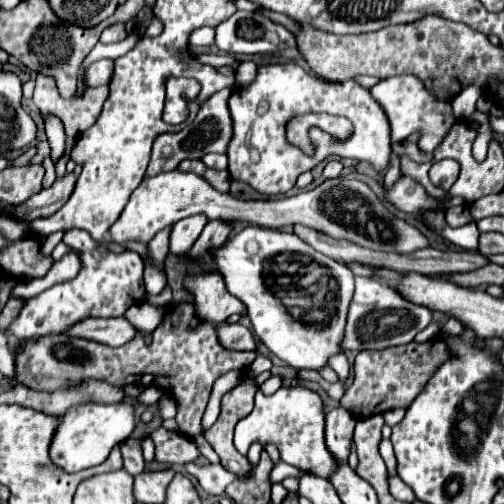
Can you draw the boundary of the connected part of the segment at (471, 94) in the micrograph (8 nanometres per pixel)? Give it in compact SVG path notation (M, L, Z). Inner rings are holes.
M467 87L465 93L459 95L457 105L453 103L453 111L457 113L457 119L469 119L469 117L473 115L475 103L477 103L477 99L479 99L481 93L483 93L483 91L477 89L477 87Z

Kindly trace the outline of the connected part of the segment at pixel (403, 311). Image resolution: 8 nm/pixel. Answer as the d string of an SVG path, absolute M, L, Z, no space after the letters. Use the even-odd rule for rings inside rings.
M355 277L355 295L347 315L343 349L387 349L403 343L411 343L413 337L433 321L433 311L425 305L407 301L397 289L391 289L385 281Z

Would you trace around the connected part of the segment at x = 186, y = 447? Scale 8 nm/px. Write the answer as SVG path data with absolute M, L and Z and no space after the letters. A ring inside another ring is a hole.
M159 427L149 437L155 443L155 459L163 463L183 465L187 461L195 461L201 455L195 439L183 433L175 433L175 431L167 431L165 427Z

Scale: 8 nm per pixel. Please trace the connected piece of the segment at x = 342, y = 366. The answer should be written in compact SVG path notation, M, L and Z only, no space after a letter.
M343 353L331 357L331 359L329 359L329 367L337 371L337 375L339 375L341 381L347 381L347 377L351 375L351 363L347 361L347 357L345 357Z

